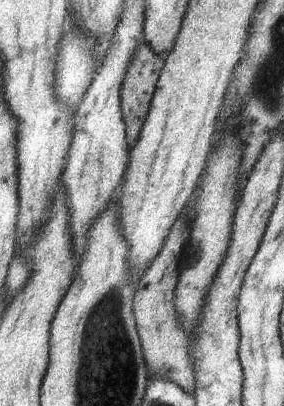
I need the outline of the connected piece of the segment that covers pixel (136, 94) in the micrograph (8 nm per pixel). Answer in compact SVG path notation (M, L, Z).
M146 42L133 55L122 88L122 111L130 148L137 144L144 130L165 61L165 56L158 55Z

